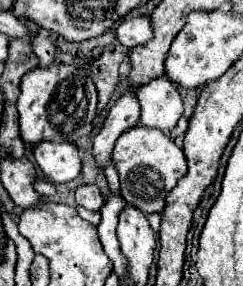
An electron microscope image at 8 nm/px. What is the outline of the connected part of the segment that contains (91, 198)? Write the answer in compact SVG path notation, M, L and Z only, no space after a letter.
M88 183L88 185L80 185L76 189L76 203L82 205L82 207L86 207L86 209L98 211L100 205L104 203L104 199L102 199L100 189L94 183Z

